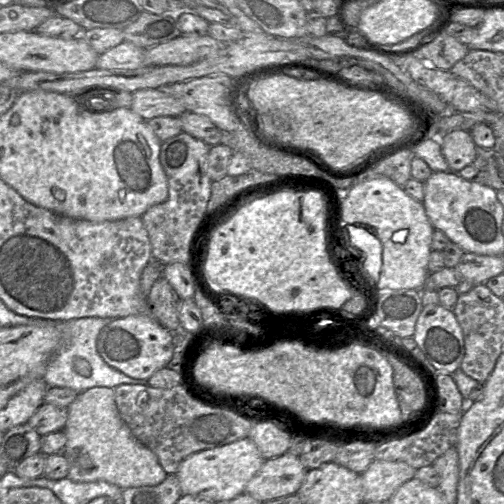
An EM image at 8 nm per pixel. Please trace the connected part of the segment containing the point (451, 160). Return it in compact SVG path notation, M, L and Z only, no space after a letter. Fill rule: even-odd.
M455 130L441 140L441 152L453 172L459 172L475 160L476 145L469 131Z

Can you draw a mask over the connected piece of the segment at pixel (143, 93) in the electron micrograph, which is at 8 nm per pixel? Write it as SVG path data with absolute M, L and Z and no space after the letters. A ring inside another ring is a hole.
M164 88L140 89L133 92L130 109L146 121L159 116L179 117L186 111L183 104Z

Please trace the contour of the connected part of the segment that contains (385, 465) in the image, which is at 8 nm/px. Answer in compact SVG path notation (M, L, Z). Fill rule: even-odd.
M376 460L361 474L364 503L389 501L394 493L407 481L415 478L417 469L403 461Z

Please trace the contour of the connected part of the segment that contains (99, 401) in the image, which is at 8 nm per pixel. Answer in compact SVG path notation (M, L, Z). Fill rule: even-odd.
M93 387L79 393L68 406L68 419L63 431L67 442L63 455L69 463L67 478L75 482L106 481L122 489L155 486L163 482L168 474L160 465L157 455L139 441L124 422L115 402L115 388Z

